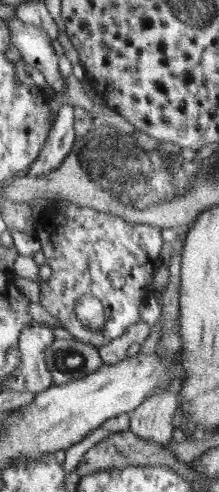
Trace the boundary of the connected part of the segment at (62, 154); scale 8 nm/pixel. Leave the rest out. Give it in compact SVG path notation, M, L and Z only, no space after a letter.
M66 104L59 108L57 120L49 133L49 139L37 160L24 172L28 176L46 176L64 163L76 141L74 129L74 106Z

